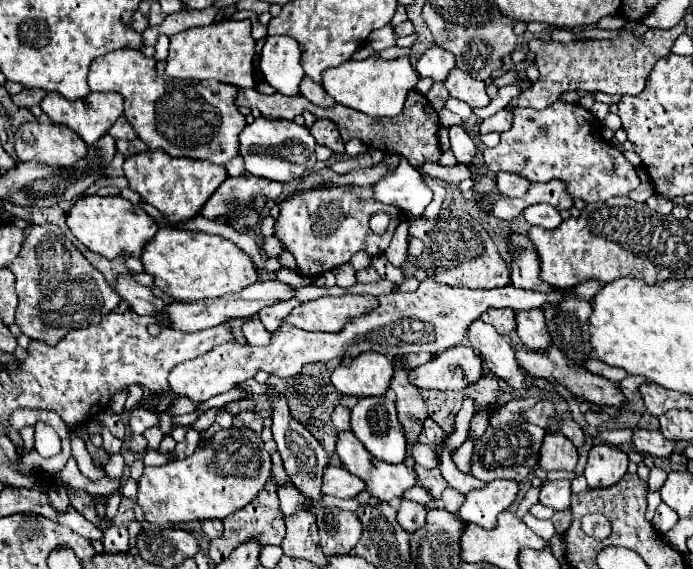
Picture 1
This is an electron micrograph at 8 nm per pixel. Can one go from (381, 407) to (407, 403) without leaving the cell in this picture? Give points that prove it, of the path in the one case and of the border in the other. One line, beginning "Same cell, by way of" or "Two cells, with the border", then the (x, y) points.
Two cells, with the border (395, 403), (397, 407), (397, 416), (399, 417), (399, 420), (401, 421), (401, 424), (404, 426), (405, 429), (408, 453)

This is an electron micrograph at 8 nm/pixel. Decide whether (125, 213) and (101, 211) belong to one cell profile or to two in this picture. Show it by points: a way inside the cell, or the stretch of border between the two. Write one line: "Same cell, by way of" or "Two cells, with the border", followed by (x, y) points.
Same cell, by way of (113, 211)

